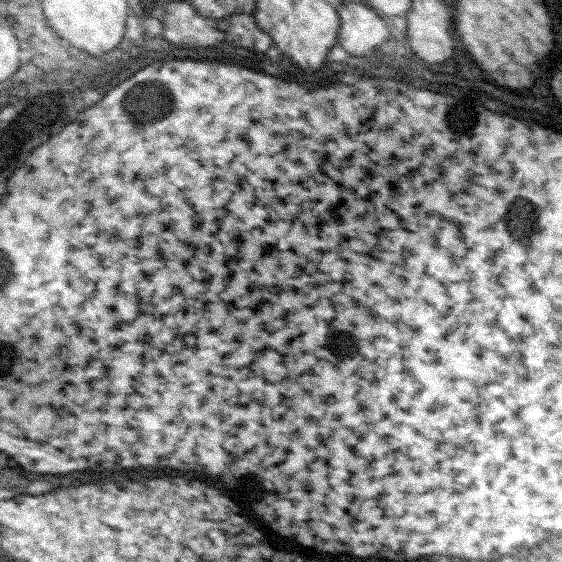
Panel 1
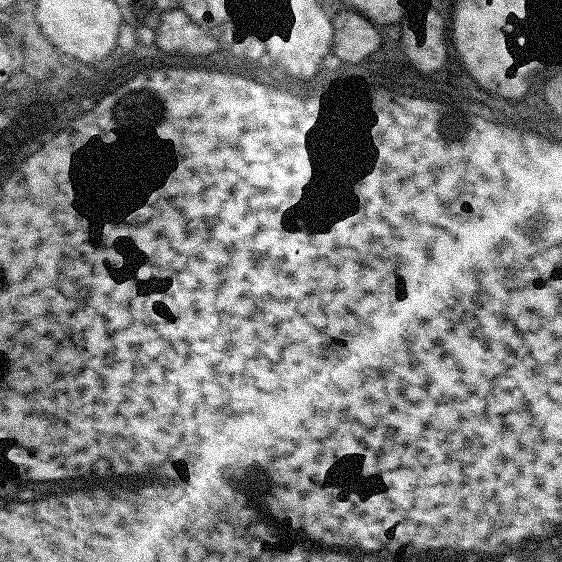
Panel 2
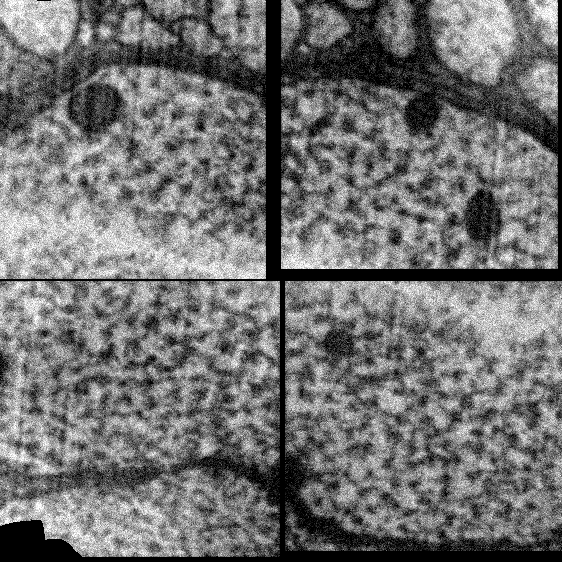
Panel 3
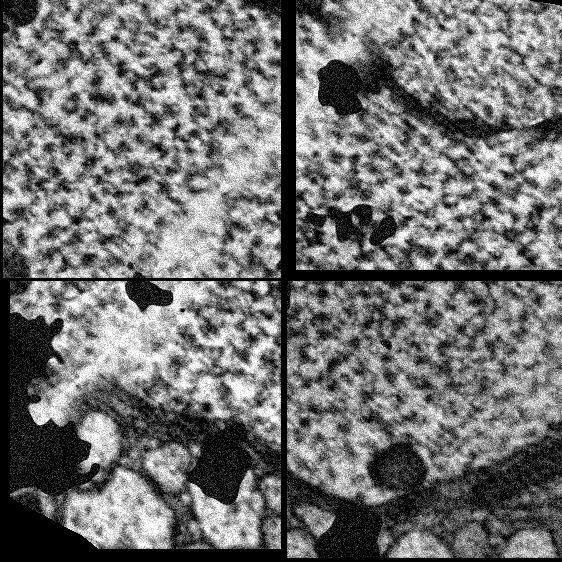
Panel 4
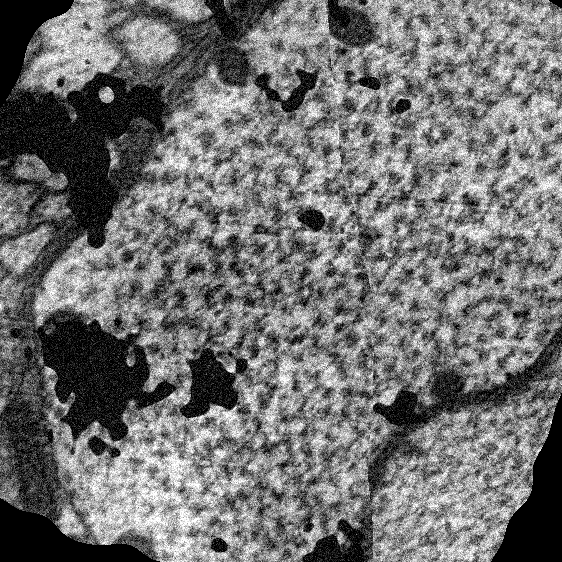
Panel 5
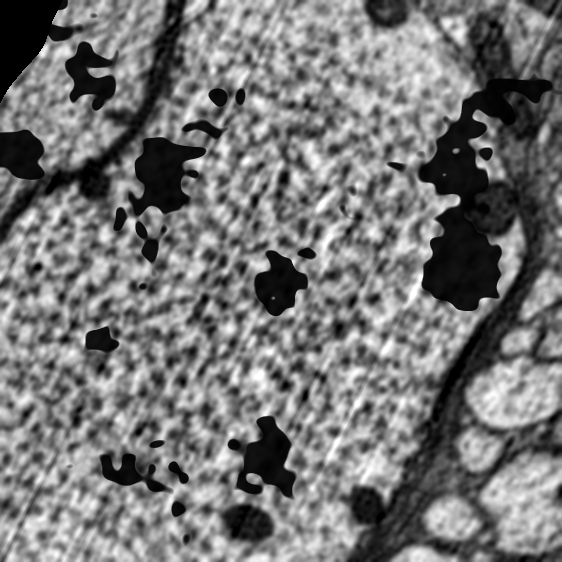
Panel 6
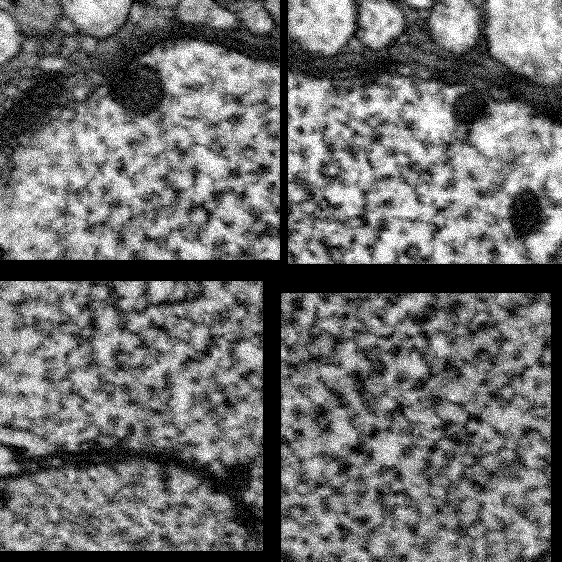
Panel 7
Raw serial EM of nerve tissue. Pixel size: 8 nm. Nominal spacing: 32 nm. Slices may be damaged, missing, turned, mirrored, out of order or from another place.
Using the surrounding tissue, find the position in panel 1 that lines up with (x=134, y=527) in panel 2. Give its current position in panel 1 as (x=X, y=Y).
(x=140, y=517)

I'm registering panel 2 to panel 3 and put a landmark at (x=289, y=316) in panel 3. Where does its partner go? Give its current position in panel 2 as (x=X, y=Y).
(x=286, y=327)

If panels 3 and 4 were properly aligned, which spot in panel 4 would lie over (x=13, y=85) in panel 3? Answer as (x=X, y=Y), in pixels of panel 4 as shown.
(x=468, y=514)

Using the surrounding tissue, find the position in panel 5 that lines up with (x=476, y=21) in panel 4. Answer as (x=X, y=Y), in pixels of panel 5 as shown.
(x=478, y=506)

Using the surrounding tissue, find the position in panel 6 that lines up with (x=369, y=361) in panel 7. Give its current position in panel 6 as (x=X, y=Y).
(x=182, y=350)

